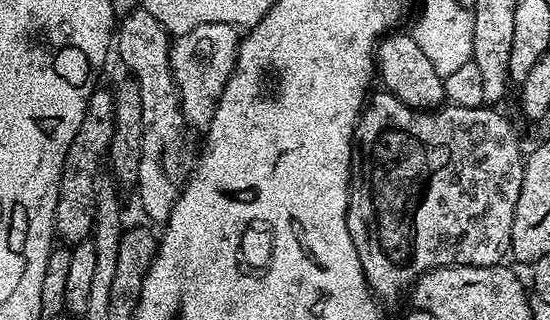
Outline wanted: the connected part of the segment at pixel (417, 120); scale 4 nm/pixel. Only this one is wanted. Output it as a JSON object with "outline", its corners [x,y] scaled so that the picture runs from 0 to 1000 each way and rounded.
{"outline":[[[678,291],[667,309],[647,388],[644,478],[640,488],[640,566],[633,575],[633,709],[636,750],[651,775],[651,813],[658,813],[658,850],[669,878],[669,900],[685,934],[720,931],[740,909],[764,859],[805,831],[905,831],[925,803],[931,778],[931,716],[935,713],[935,650],[949,600],[949,550],[956,481],[945,472],[945,438],[938,406],[907,356],[907,341],[885,328],[869,338],[840,338],[820,325],[802,328],[784,344],[755,344],[715,294]]]}

